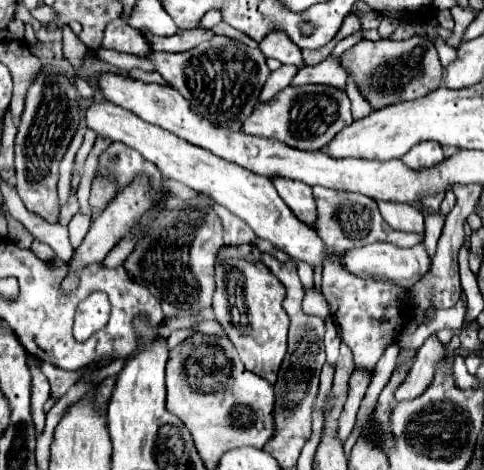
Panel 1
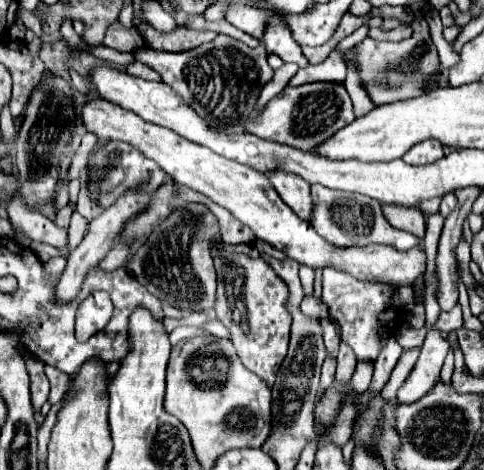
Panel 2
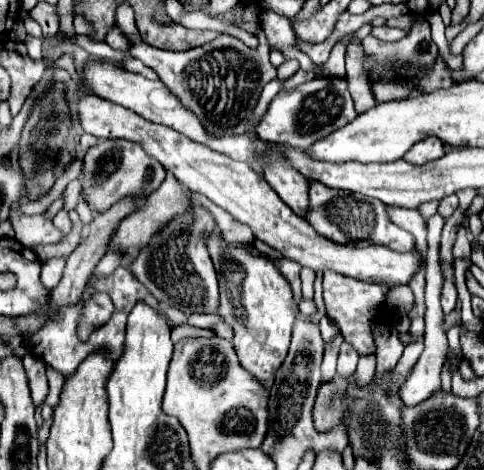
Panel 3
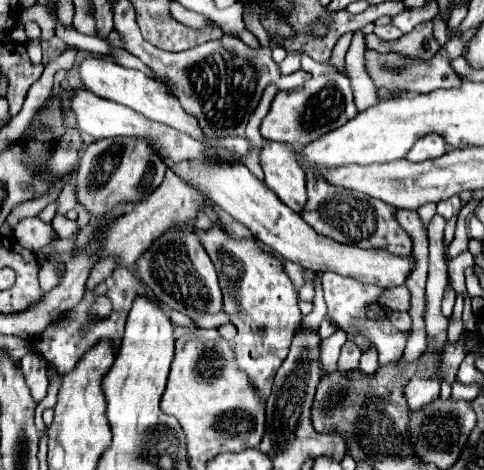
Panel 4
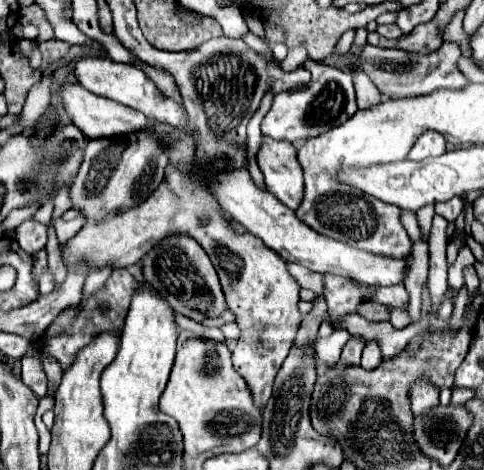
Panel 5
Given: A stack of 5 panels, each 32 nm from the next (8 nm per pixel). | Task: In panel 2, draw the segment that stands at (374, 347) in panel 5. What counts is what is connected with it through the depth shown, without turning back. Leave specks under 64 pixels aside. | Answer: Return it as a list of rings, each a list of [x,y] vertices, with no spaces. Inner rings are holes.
[[[370,360],[358,362],[358,368],[351,378],[351,385],[356,394],[368,390],[368,386],[372,382],[372,374],[374,374],[374,364],[370,364]]]

